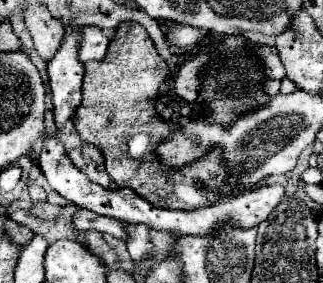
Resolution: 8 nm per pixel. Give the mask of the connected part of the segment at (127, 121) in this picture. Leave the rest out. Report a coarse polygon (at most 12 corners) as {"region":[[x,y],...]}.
{"region":[[138,22],[86,62],[74,126],[150,204],[212,206],[236,190],[222,150],[162,170],[184,126],[154,108],[168,66]]}

